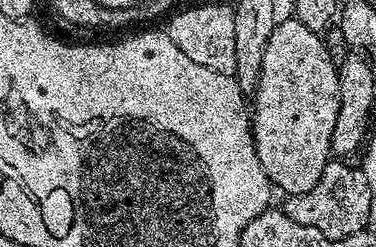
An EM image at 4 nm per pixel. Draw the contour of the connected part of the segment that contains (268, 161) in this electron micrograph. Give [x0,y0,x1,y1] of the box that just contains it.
[252,19,340,195]

